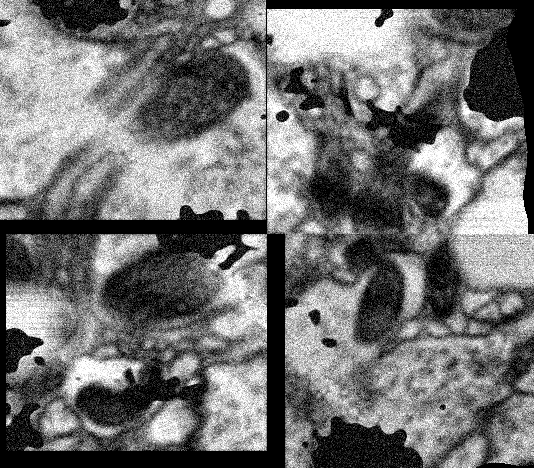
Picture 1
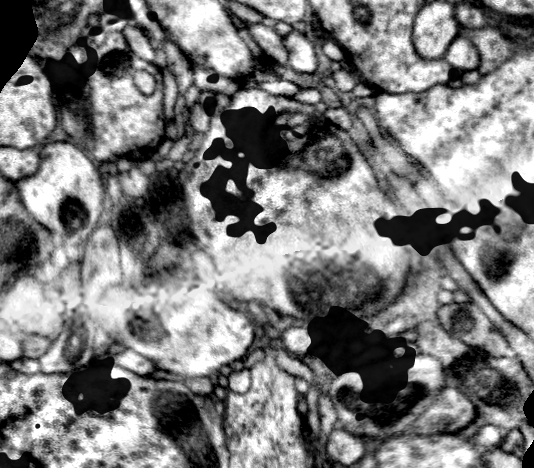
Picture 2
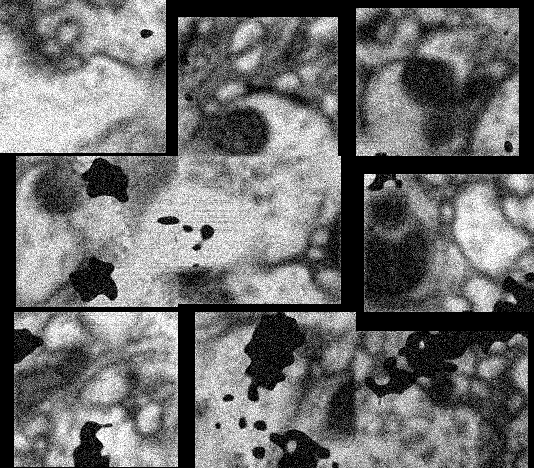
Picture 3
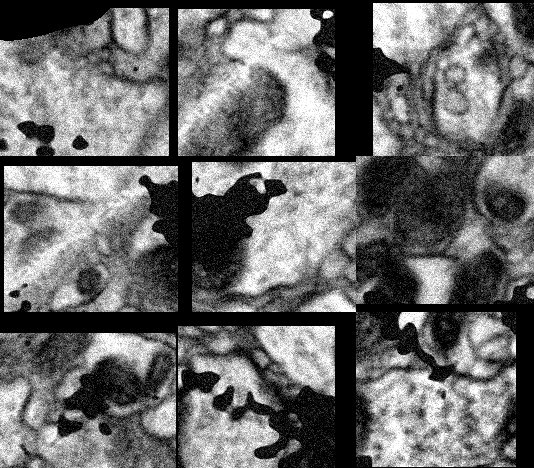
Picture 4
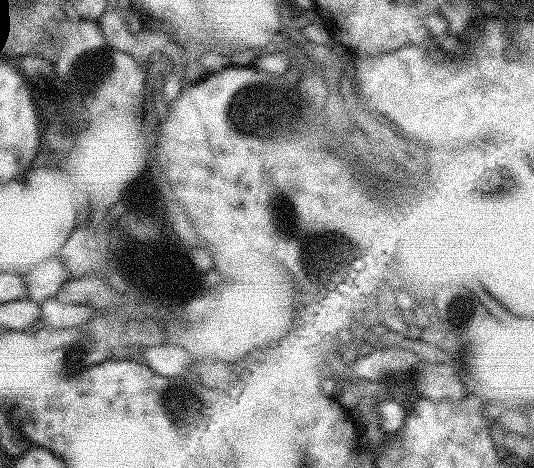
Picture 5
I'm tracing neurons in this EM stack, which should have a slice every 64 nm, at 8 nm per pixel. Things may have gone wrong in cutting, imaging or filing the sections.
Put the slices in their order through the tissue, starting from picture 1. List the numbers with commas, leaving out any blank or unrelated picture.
1, 4, 2, 5, 3

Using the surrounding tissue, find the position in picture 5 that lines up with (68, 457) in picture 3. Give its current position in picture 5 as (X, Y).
(469, 442)

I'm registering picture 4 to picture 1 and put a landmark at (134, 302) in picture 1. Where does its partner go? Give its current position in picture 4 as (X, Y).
(159, 274)

